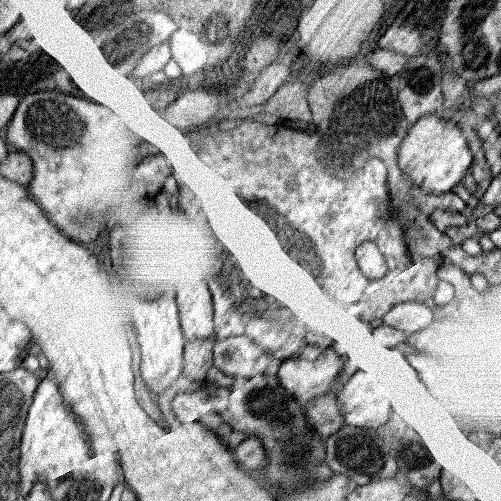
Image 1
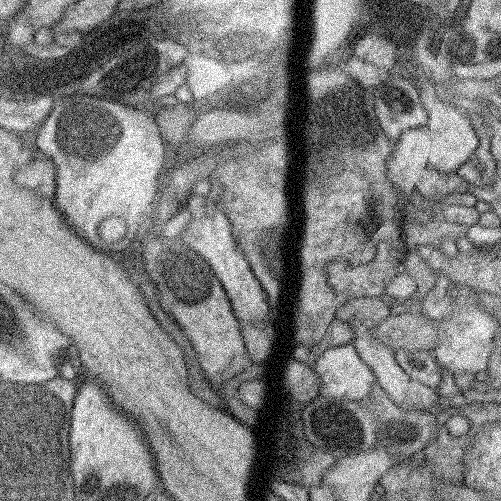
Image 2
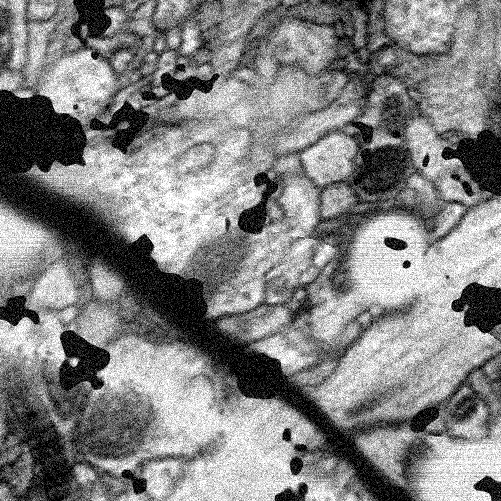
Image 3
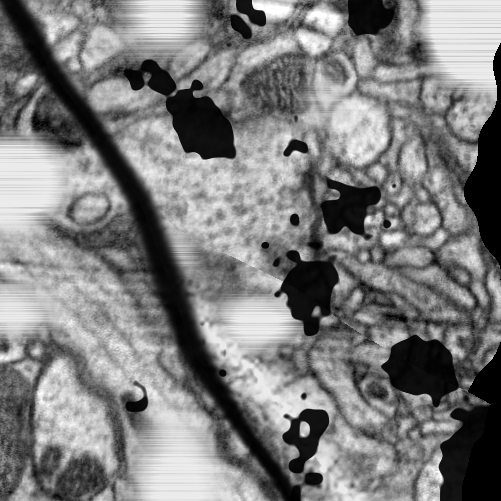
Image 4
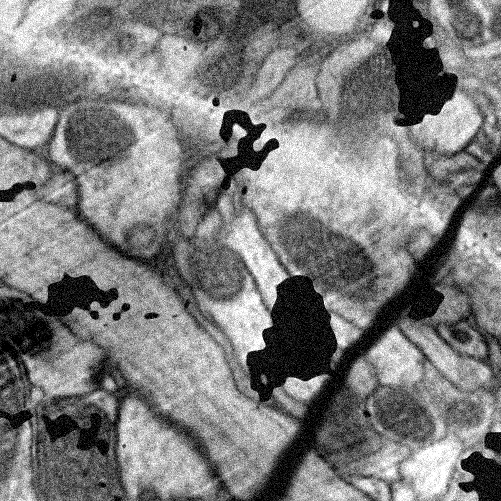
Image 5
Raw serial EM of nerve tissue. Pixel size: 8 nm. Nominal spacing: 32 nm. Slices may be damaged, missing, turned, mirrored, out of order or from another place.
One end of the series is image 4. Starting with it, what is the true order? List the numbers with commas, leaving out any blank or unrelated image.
4, 3, 2, 5, 1

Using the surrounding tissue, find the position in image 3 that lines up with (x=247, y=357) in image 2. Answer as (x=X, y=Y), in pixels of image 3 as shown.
(x=286, y=333)

